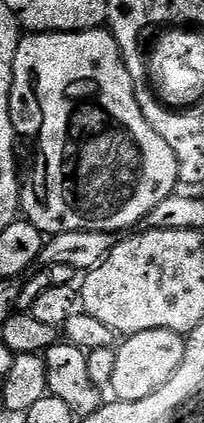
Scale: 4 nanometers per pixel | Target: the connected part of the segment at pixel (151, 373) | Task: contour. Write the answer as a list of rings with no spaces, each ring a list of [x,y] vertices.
[[[151,330],[127,335],[119,343],[114,360],[111,393],[122,402],[137,402],[169,385],[182,367],[185,339],[169,330]]]

